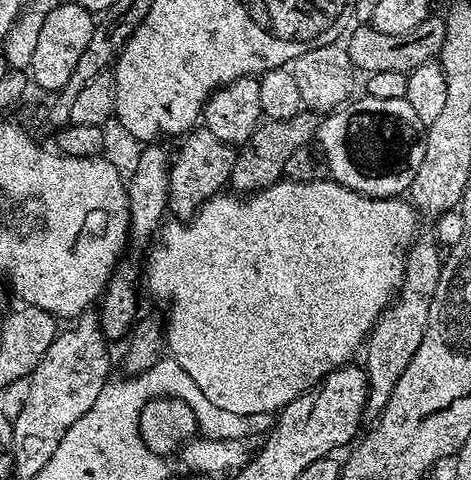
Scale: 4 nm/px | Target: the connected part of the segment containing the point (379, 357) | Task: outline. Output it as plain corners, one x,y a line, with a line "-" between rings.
416,240
408,249
406,259
407,266
403,272
403,282
398,287
397,296
387,306
385,312
379,316
379,320
371,329
371,335
365,342
365,354
367,353
367,365
365,364
365,372
367,375
367,408
366,416
371,419
378,418
379,413
385,405
389,403
389,397
393,395
393,387
397,387
397,379
401,379
405,367
409,367
409,359
413,359
413,355
417,355
417,347
421,347
421,339
425,339
425,327
429,323
429,303
433,291
437,291
437,283
439,282
439,272
443,270
443,261
441,253
439,257
440,246
434,240
422,241

